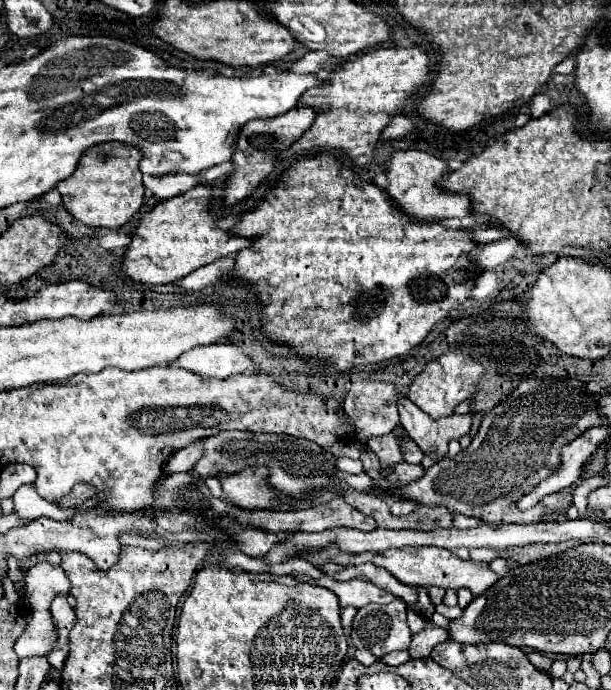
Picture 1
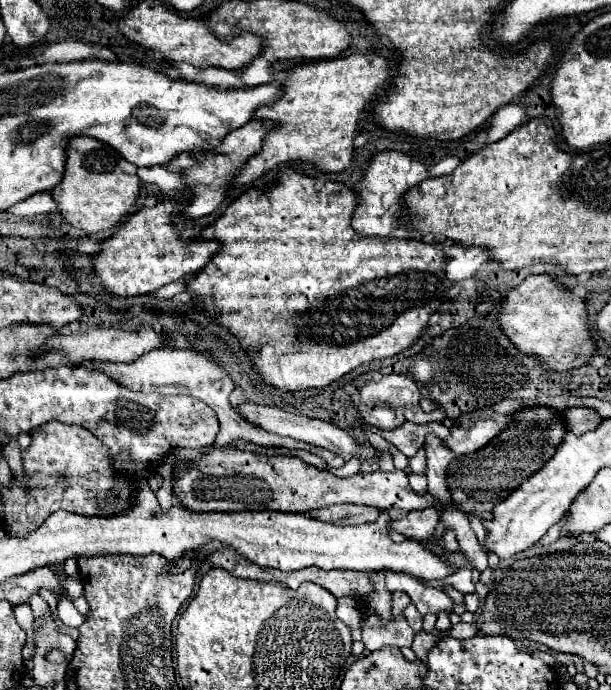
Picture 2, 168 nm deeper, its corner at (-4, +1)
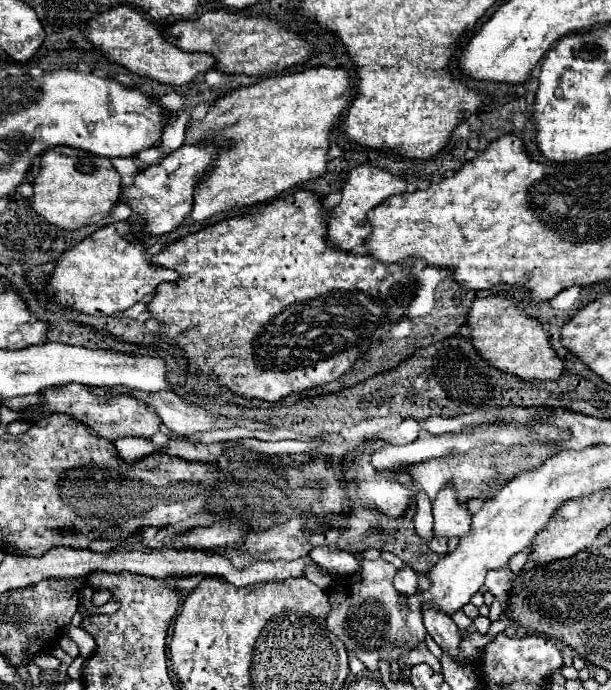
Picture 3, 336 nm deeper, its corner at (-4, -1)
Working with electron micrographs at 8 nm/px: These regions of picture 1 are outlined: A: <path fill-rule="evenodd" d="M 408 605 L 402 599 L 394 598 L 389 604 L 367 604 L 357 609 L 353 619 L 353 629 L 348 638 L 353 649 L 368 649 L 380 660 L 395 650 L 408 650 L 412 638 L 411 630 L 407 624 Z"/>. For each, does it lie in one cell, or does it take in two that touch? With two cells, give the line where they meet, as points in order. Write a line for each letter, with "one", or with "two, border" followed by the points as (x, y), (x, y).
A: one

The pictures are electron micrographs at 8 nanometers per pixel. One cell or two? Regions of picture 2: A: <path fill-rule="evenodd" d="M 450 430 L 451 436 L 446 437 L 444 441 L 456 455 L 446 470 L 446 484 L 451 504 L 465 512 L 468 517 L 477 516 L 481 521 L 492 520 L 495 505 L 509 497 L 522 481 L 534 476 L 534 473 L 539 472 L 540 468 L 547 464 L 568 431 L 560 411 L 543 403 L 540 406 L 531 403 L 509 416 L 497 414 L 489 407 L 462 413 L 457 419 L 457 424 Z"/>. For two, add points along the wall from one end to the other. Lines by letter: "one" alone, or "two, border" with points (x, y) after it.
A: two, border (510, 415), (512, 421), (488, 443), (470, 453), (456, 456)

